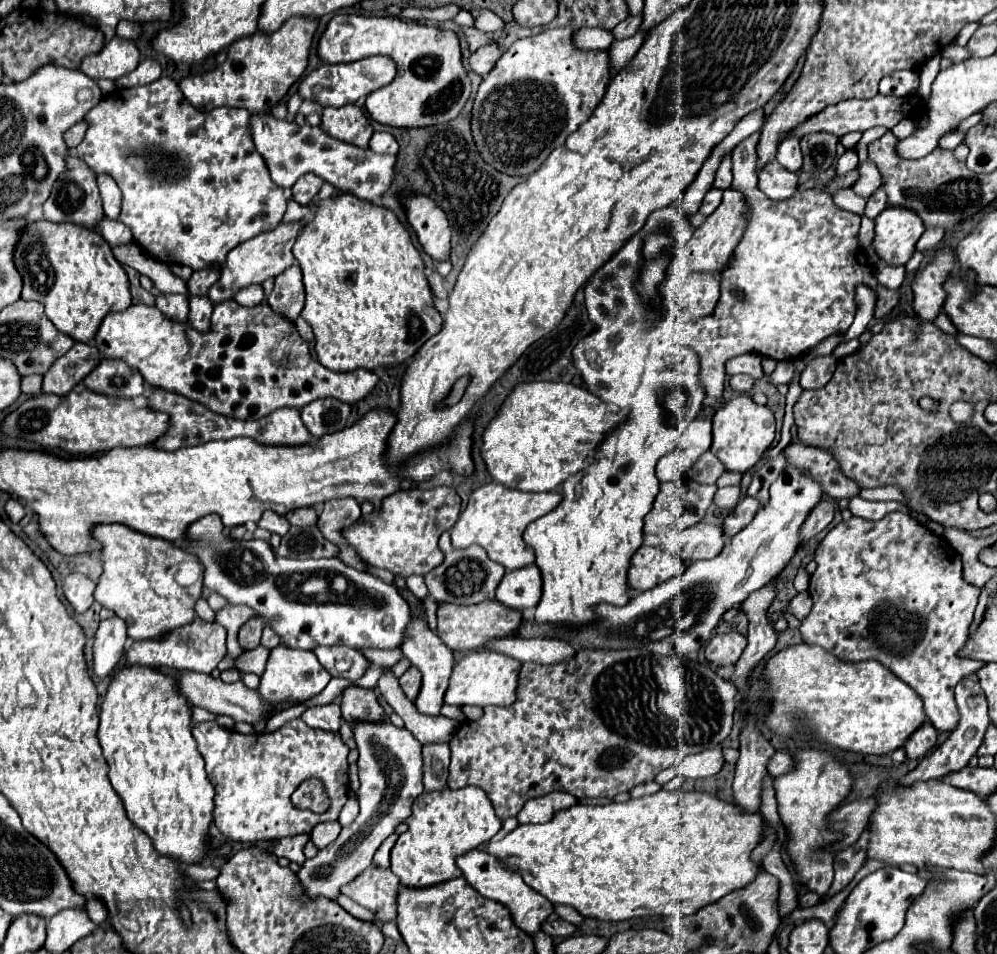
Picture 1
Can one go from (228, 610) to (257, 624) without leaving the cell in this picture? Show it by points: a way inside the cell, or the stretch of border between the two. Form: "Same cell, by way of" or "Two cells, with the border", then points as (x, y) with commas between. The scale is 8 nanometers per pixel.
Two cells, with the border (243, 653), (241, 646), (238, 642), (238, 632), (241, 628), (241, 625), (243, 625), (243, 623), (246, 623), (251, 617), (254, 616)

